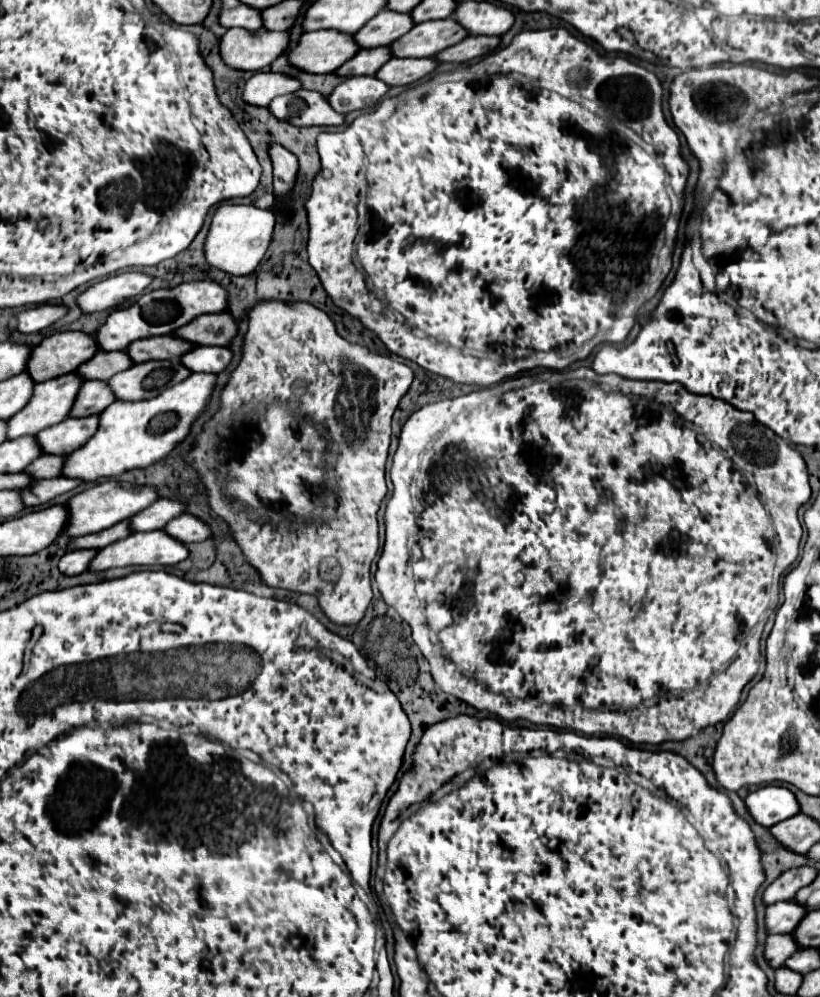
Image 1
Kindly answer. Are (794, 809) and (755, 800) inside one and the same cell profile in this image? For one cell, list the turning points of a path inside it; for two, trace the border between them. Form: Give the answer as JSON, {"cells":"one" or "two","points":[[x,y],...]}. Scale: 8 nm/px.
{"cells":"one","points":[[775,804]]}

